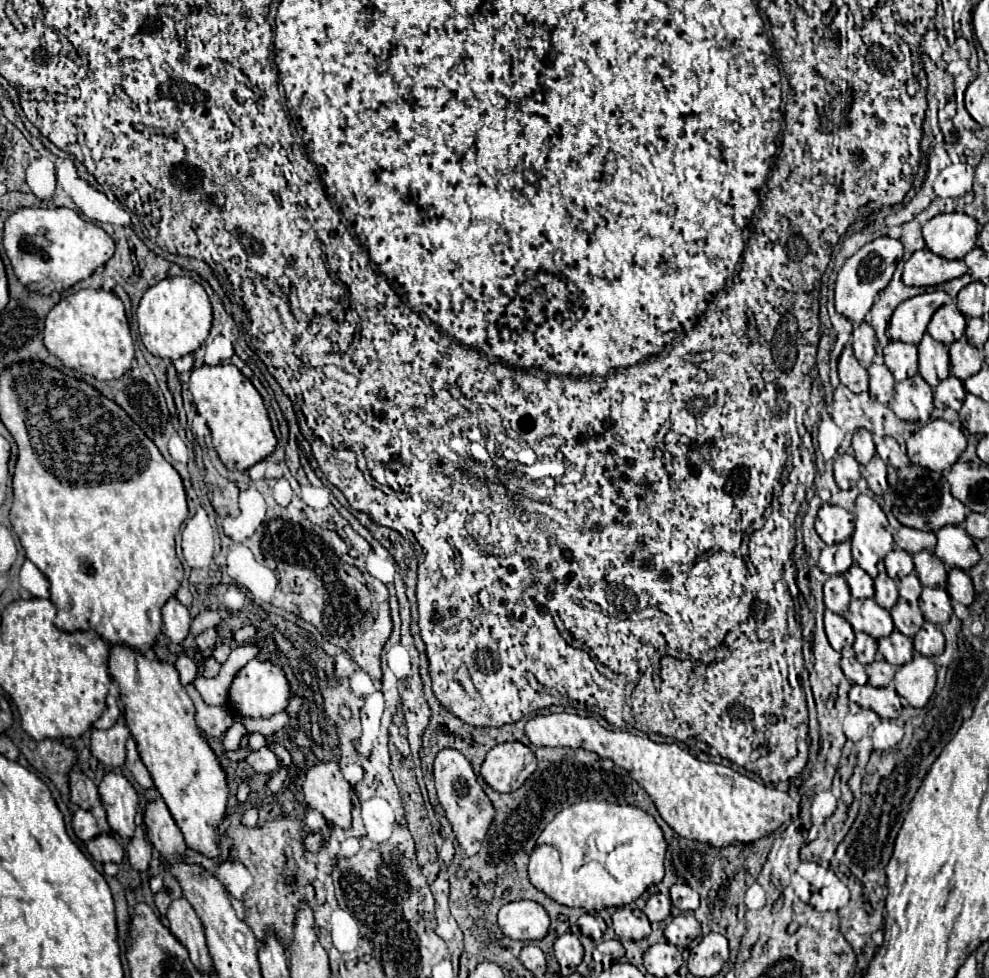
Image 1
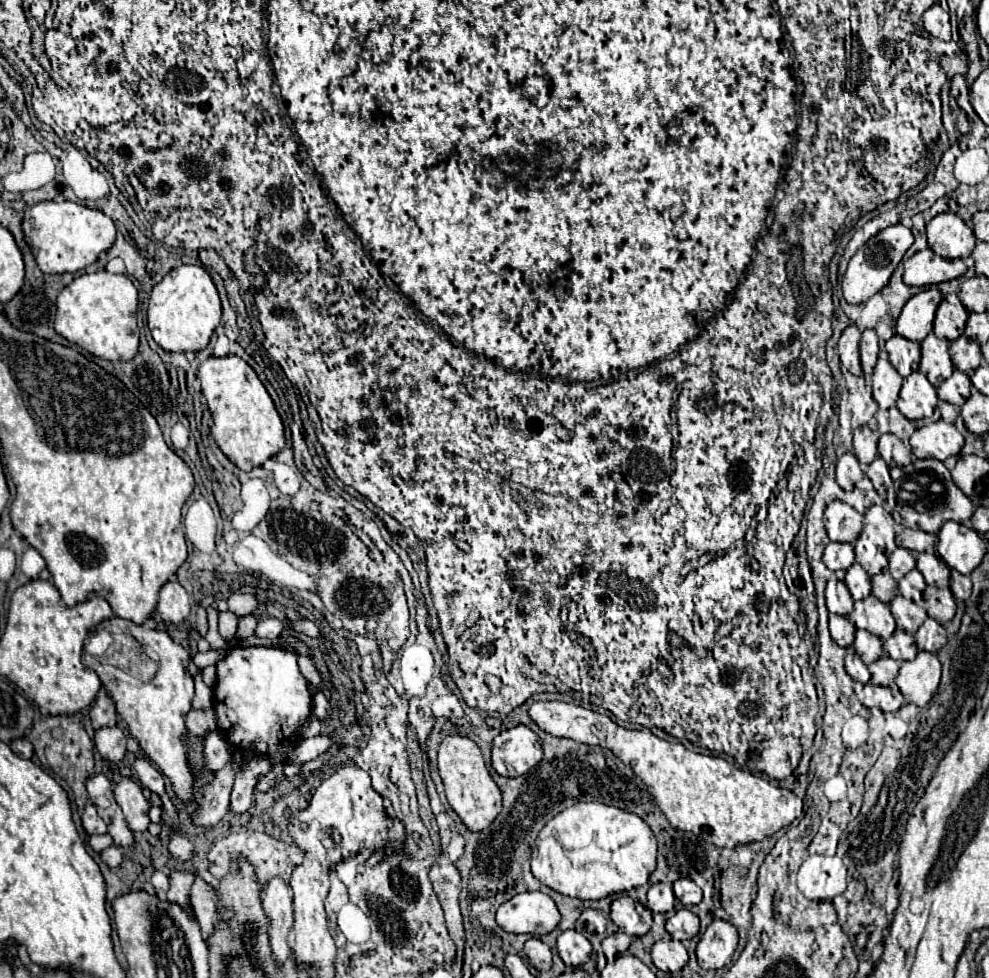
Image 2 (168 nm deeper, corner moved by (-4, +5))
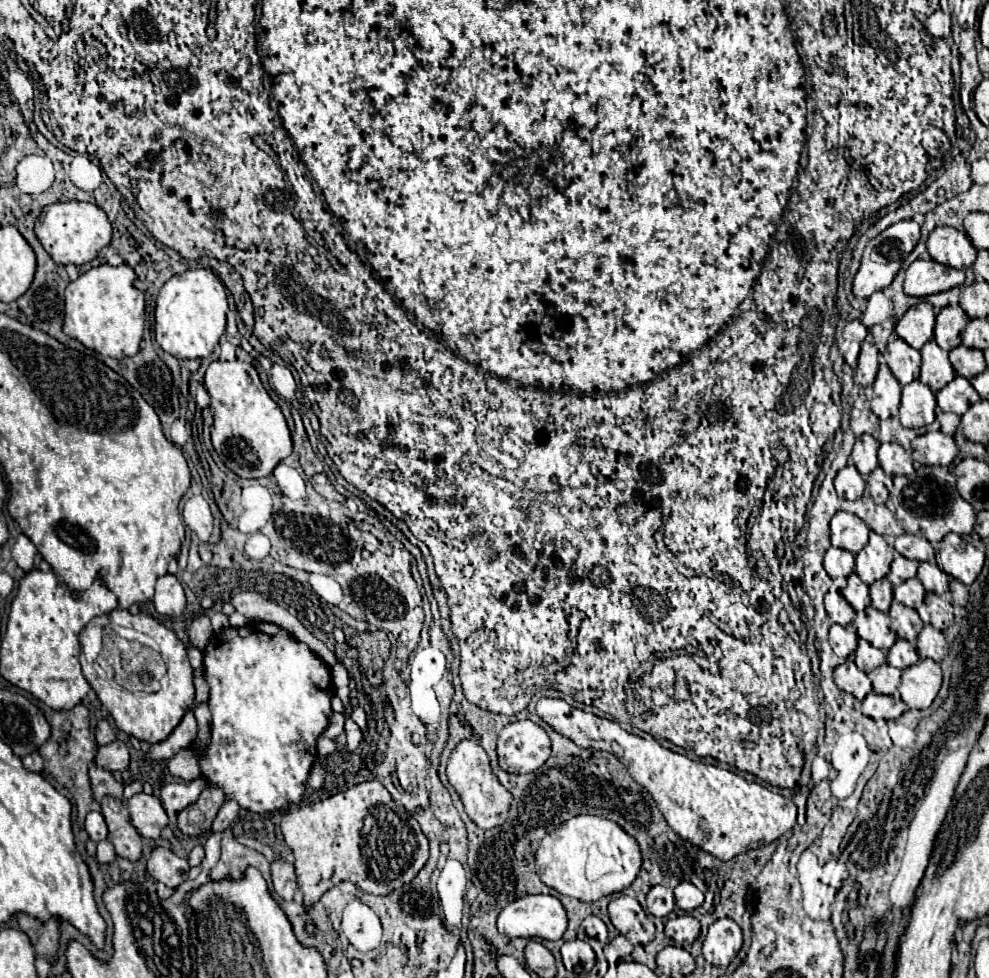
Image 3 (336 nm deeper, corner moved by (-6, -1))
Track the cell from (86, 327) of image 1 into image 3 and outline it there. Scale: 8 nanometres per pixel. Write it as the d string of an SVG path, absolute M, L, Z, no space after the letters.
M100 264L80 274L78 280L70 282L66 288L64 306L64 334L82 342L86 348L122 360L138 352L142 332L144 332L144 294L132 286L136 274L130 266L122 264L118 268Z

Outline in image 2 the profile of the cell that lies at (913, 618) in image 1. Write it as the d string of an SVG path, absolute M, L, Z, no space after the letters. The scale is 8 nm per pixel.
M900 594L890 602L890 610L892 610L892 616L896 618L896 628L908 634L914 634L920 628L920 624L928 618L926 610L918 608L912 600L906 600Z

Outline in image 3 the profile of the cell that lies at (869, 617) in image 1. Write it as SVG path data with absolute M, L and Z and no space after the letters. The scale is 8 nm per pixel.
M868 606L864 612L858 612L852 624L862 640L870 642L880 650L888 650L896 642L896 632L890 628L890 616L878 612L874 606Z

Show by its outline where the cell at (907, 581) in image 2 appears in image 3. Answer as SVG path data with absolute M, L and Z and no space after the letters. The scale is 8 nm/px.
M910 578L894 588L894 600L910 608L916 608L916 604L924 600L924 596L926 596L926 590L918 578Z

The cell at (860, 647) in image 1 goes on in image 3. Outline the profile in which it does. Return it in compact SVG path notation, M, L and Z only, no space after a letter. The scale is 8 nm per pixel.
M866 640L858 642L858 648L856 648L856 666L862 672L870 672L870 670L874 670L876 666L880 666L884 662L886 662L886 654L880 648L874 648Z

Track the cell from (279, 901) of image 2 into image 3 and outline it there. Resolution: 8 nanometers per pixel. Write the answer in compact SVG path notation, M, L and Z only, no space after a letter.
M282 860L272 862L272 884L274 884L274 892L282 898L282 900L292 900L298 886L296 886L296 874L294 874L294 866L286 864Z

